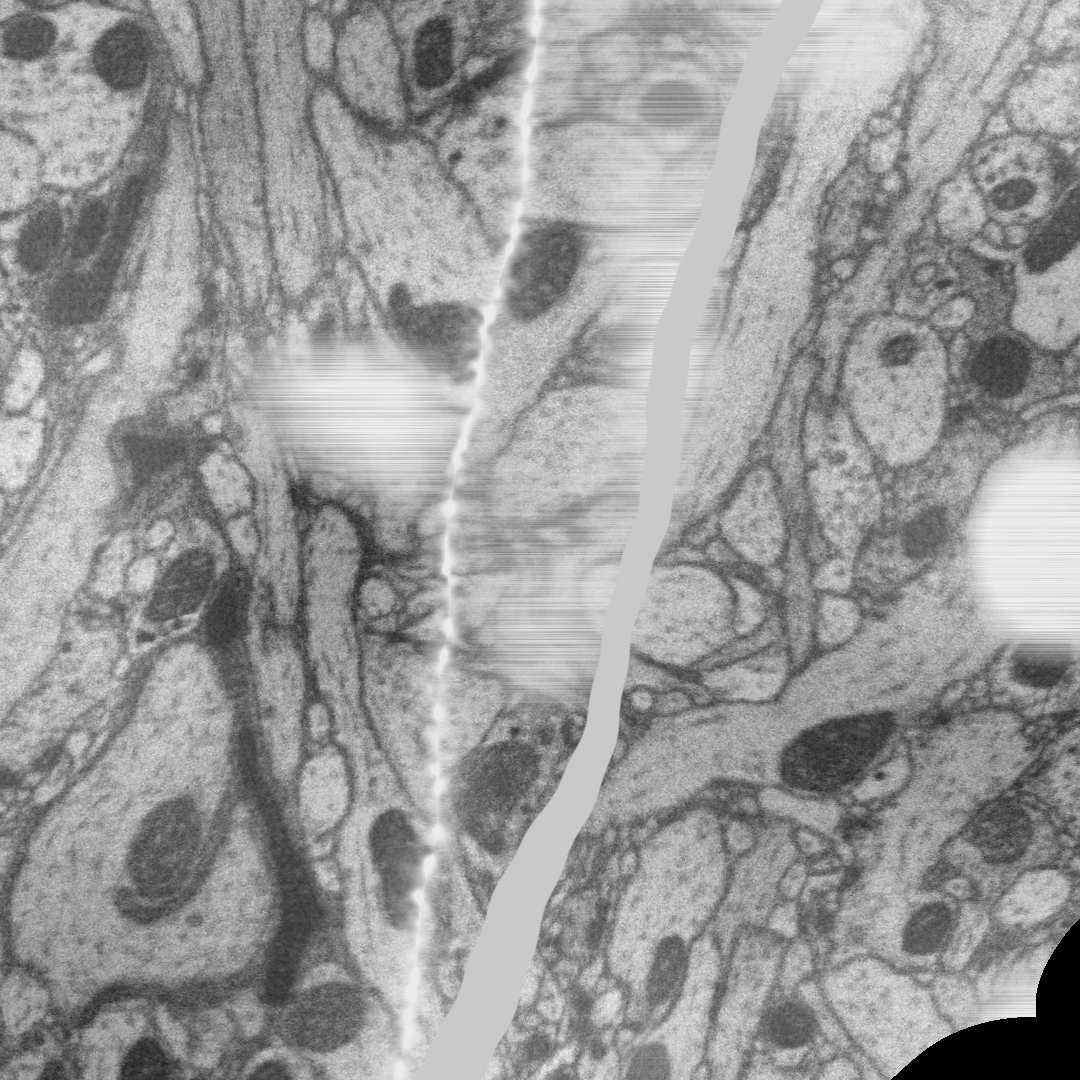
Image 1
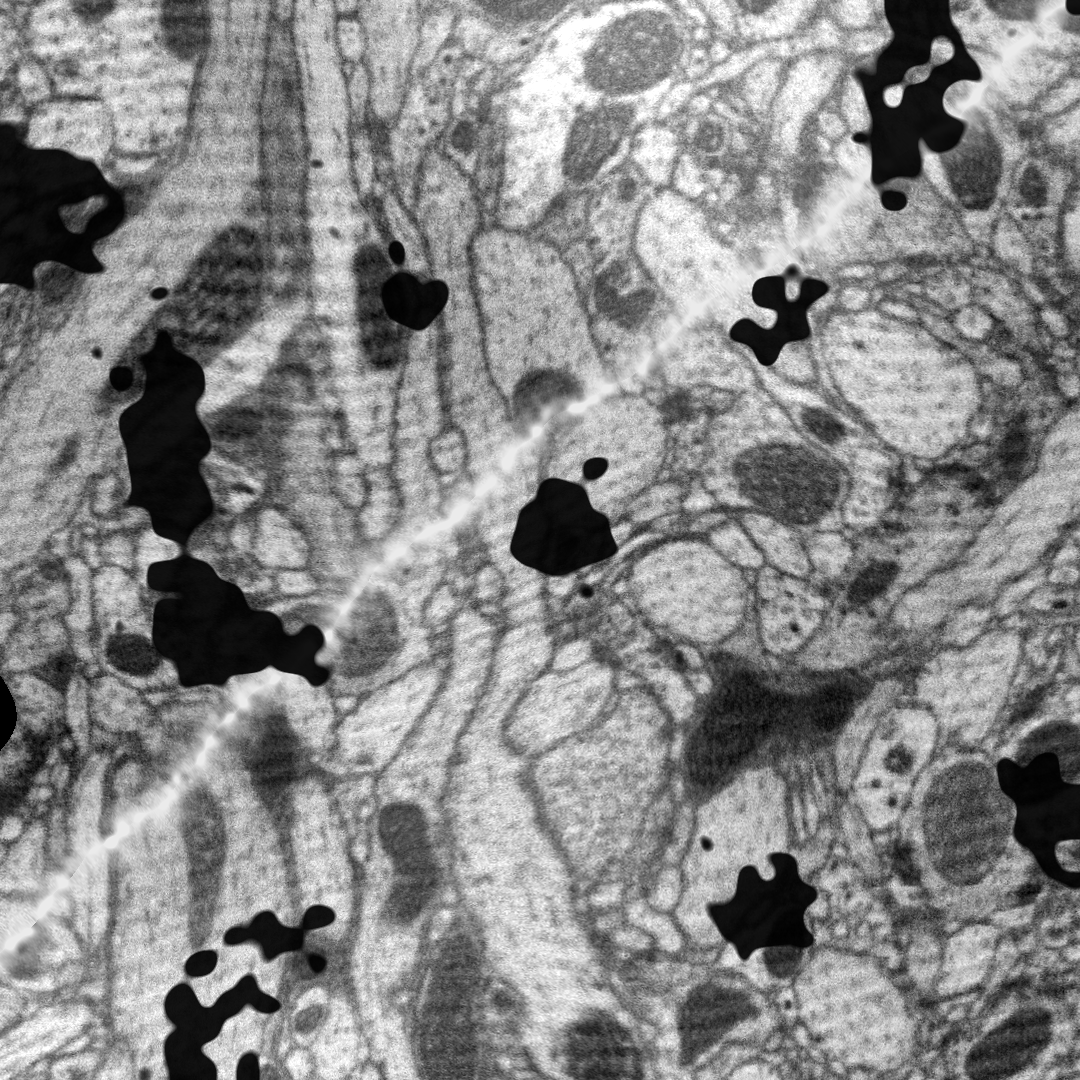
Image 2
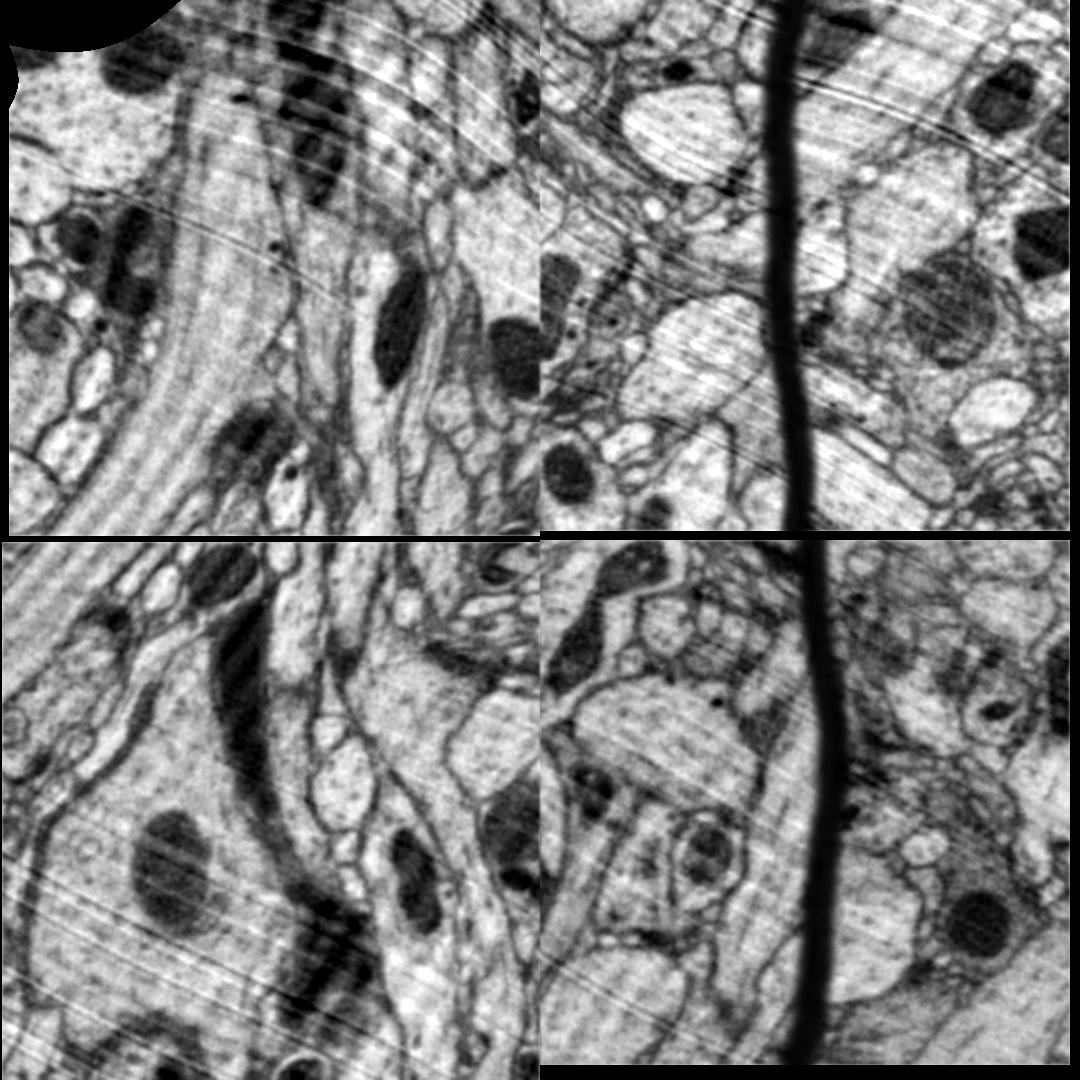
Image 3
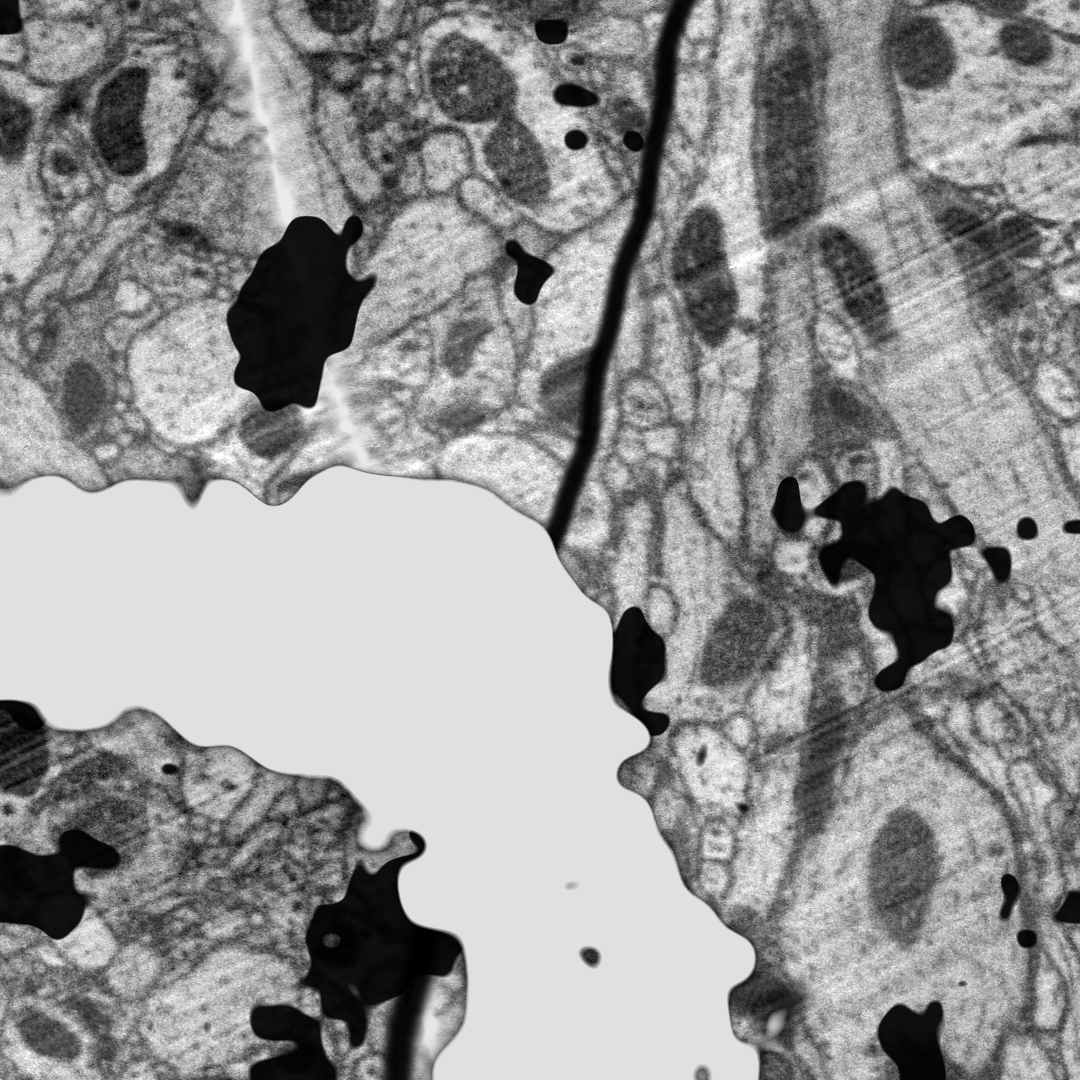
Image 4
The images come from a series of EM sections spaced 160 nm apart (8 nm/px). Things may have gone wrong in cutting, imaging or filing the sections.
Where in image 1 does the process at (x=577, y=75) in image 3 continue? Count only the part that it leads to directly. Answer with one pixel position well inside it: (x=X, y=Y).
(x=484, y=589)

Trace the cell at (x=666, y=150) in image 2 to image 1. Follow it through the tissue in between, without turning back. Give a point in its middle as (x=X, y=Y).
(x=616, y=55)

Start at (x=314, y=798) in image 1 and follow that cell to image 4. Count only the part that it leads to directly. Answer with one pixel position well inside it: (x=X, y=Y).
(x=713, y=770)

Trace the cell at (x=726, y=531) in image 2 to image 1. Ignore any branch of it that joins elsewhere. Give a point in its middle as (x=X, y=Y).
(x=750, y=600)

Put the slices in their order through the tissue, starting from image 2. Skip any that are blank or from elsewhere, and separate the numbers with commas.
2, 4, 3, 1

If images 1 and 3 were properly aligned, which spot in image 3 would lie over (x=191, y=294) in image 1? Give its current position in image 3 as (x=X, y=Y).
(x=261, y=287)

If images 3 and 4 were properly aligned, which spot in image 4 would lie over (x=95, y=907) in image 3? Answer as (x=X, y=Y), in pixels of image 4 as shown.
(x=972, y=896)

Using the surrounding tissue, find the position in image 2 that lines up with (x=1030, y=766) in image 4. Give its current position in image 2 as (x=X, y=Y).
(x=69, y=740)

